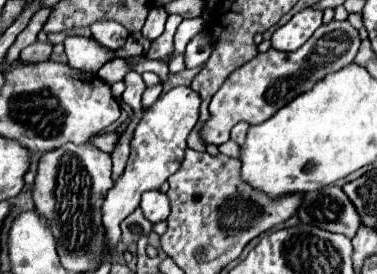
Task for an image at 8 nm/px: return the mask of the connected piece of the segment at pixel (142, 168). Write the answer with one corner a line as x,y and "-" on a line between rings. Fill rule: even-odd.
175,86
167,94
163,94
149,110
145,110
143,120
135,128
133,140
131,140
131,156
127,160
125,172
115,182
115,186
107,192
103,202
103,226
105,226
105,240
107,240
107,252
115,250
121,240
121,228
119,224
139,208
141,194
145,190
159,190
167,178
177,172
181,166
181,160
187,150
187,136
199,122
199,104
201,96
193,92
191,86

